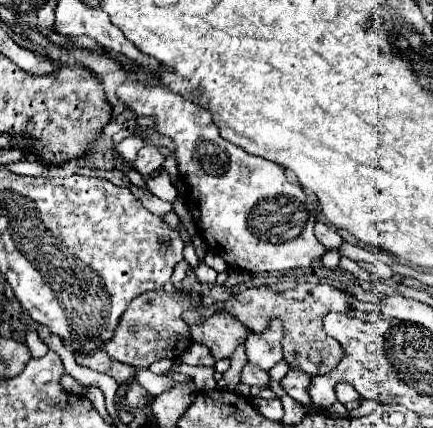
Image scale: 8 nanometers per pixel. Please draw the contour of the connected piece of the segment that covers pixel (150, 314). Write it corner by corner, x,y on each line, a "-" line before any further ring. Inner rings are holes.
152,290
144,292
138,298
134,298
128,304
128,310
124,310
116,334
108,342
104,342
104,352
108,352
114,360
126,362
132,366
148,368
152,362
158,362
162,358
178,358
184,354
184,350
190,346
188,326
182,320
182,312
186,310
188,302
198,302
202,296
192,294
190,298
184,298
184,292
166,292
166,290

